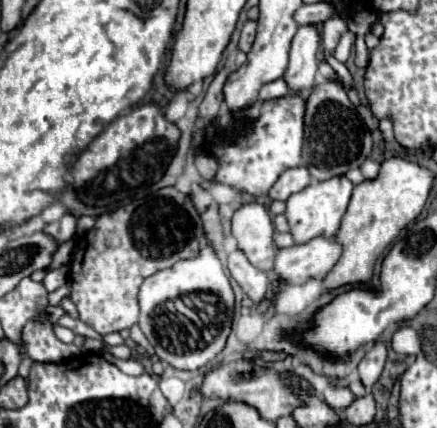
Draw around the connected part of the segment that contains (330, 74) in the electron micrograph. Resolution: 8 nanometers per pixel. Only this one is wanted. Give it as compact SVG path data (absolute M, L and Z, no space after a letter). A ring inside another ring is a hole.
M322 61L322 63L320 63L320 67L318 67L318 73L316 73L316 81L326 81L326 79L338 81L338 83L344 87L344 91L348 91L348 87L346 87L346 85L344 85L344 81L340 79L340 75L338 75L330 65L326 65L326 61Z

